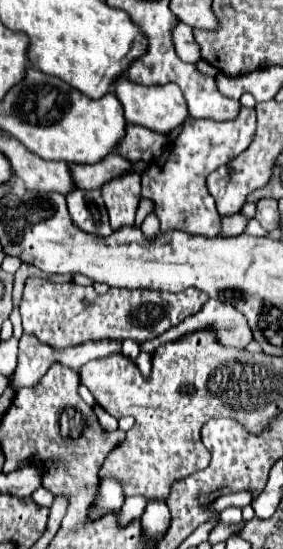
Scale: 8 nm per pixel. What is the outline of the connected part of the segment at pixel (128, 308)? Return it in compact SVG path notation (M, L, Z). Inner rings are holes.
M30 277L24 287L20 315L22 315L24 333L28 331L28 335L34 335L36 339L40 339L42 343L48 343L52 347L73 347L82 345L86 341L102 341L102 339L122 341L126 337L136 343L142 343L142 341L162 335L164 331L178 325L186 317L198 313L208 299L210 297L198 289L186 289L182 293L162 293L162 291L146 291L146 289L134 289L134 291L132 289L110 289L108 293L98 297L92 287L80 287L76 283L58 285L58 283L40 279L40 277ZM84 301L88 301L90 307L86 307Z

